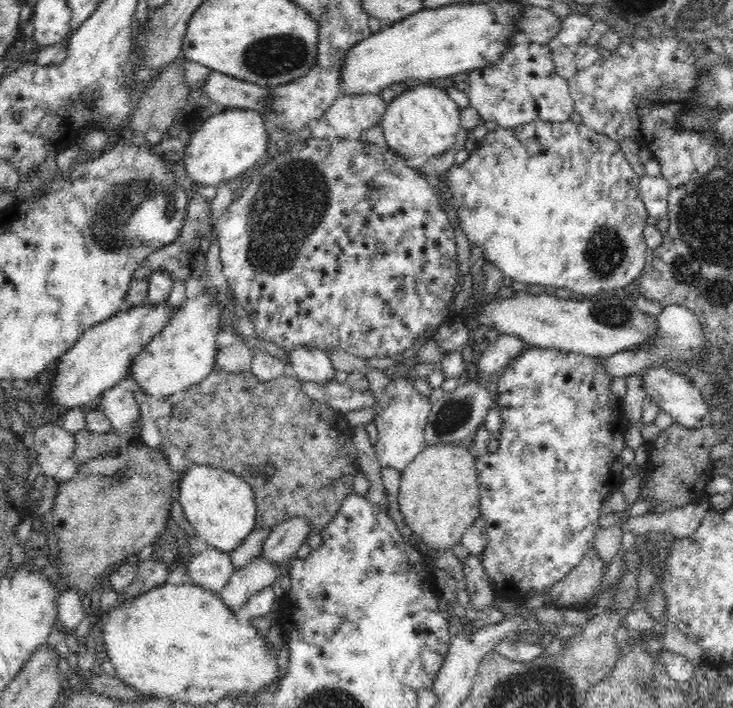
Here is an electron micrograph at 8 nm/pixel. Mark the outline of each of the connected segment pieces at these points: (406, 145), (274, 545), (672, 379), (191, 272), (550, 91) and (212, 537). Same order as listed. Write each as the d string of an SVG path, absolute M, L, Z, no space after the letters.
M429 83L409 88L387 103L379 126L390 149L404 158L424 158L426 165L429 157L444 154L456 142L456 134L461 129L460 109L444 87Z
M294 516L272 528L264 541L259 556L274 564L295 557L302 543L310 536L311 524L307 518Z
M668 367L642 370L638 375L642 375L642 387L646 390L646 396L652 399L660 410L672 416L676 423L689 429L702 428L711 423L710 407L704 401L702 391L690 381L688 376Z
M194 193L192 199L189 200L186 207L186 217L184 217L184 226L178 238L162 248L158 248L156 252L152 252L151 256L142 261L136 272L134 272L133 280L143 280L148 278L154 272L168 272L174 280L188 282L189 280L198 280L202 272L206 272L206 255L213 235L215 235L215 226L210 228L210 202L198 193Z
M516 32L513 39L514 44L508 47L494 64L487 64L480 69L469 71L468 81L465 83L465 93L470 99L469 106L475 108L484 121L493 120L498 126L507 129L519 127L534 120L549 123L566 122L570 114L574 112L575 104L568 81L555 74L555 64L551 58L549 45L530 42L528 34L524 32Z
M192 464L186 467L178 484L180 504L196 536L206 544L229 553L248 534L254 531L257 513L256 499L249 484L232 472L208 465Z

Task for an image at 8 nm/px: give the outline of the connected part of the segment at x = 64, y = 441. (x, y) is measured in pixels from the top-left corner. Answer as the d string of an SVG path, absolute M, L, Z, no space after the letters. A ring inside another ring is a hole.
M47 423L35 429L34 450L41 472L55 477L60 466L70 459L75 450L75 433Z

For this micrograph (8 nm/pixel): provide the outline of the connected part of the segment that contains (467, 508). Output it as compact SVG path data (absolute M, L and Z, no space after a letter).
M459 443L426 446L402 472L398 510L420 542L434 550L461 544L465 530L480 516L480 487L476 456Z

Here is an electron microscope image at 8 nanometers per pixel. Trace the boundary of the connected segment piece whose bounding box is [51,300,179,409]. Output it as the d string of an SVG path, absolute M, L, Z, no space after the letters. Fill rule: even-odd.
M146 300L141 305L120 310L100 324L86 329L58 362L58 372L51 390L51 404L66 409L76 408L99 400L104 391L125 382L132 358L138 356L162 332L162 328L176 316L178 310L179 308L170 307L168 302L152 305Z

